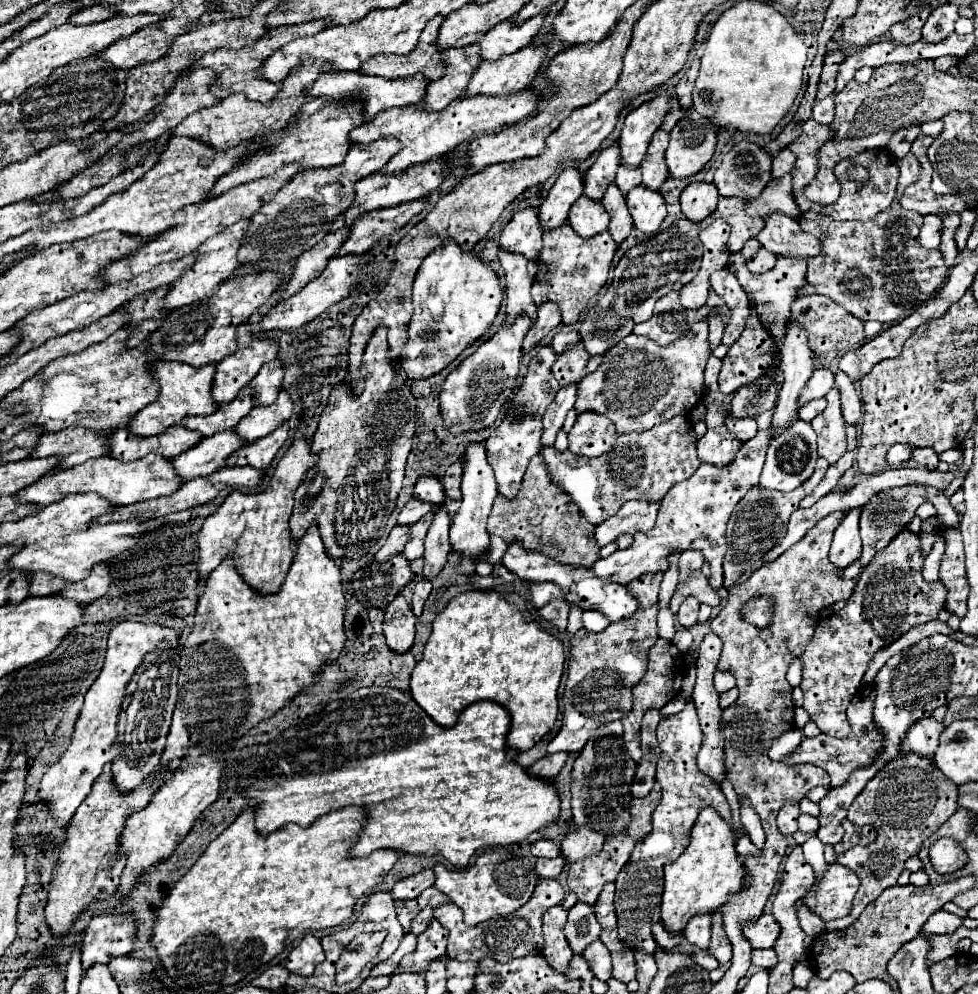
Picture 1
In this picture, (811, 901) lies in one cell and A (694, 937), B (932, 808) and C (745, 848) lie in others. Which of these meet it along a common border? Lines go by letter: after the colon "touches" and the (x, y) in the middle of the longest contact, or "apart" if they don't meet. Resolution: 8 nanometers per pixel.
A: apart
B: touches (858, 878)
C: apart

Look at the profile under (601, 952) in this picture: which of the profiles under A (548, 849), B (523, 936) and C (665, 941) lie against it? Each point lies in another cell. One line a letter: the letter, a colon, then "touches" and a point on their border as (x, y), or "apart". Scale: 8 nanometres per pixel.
A: apart
B: apart
C: apart

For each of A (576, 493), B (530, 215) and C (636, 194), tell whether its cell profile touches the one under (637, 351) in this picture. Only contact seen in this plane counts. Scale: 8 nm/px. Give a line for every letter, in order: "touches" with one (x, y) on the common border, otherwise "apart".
A: touches (654, 425)
B: apart
C: apart

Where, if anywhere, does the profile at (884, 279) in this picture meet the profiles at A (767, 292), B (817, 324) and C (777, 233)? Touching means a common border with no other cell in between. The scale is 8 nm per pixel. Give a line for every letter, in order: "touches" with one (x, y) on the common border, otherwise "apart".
A: touches (804, 278)
B: touches (834, 302)
C: touches (819, 248)

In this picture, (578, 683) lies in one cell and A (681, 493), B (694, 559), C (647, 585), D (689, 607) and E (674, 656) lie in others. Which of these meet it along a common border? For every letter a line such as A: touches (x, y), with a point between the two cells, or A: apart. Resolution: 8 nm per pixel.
A: touches (667, 559)
B: touches (679, 570)
C: touches (657, 594)
D: touches (682, 602)
E: touches (644, 674)

